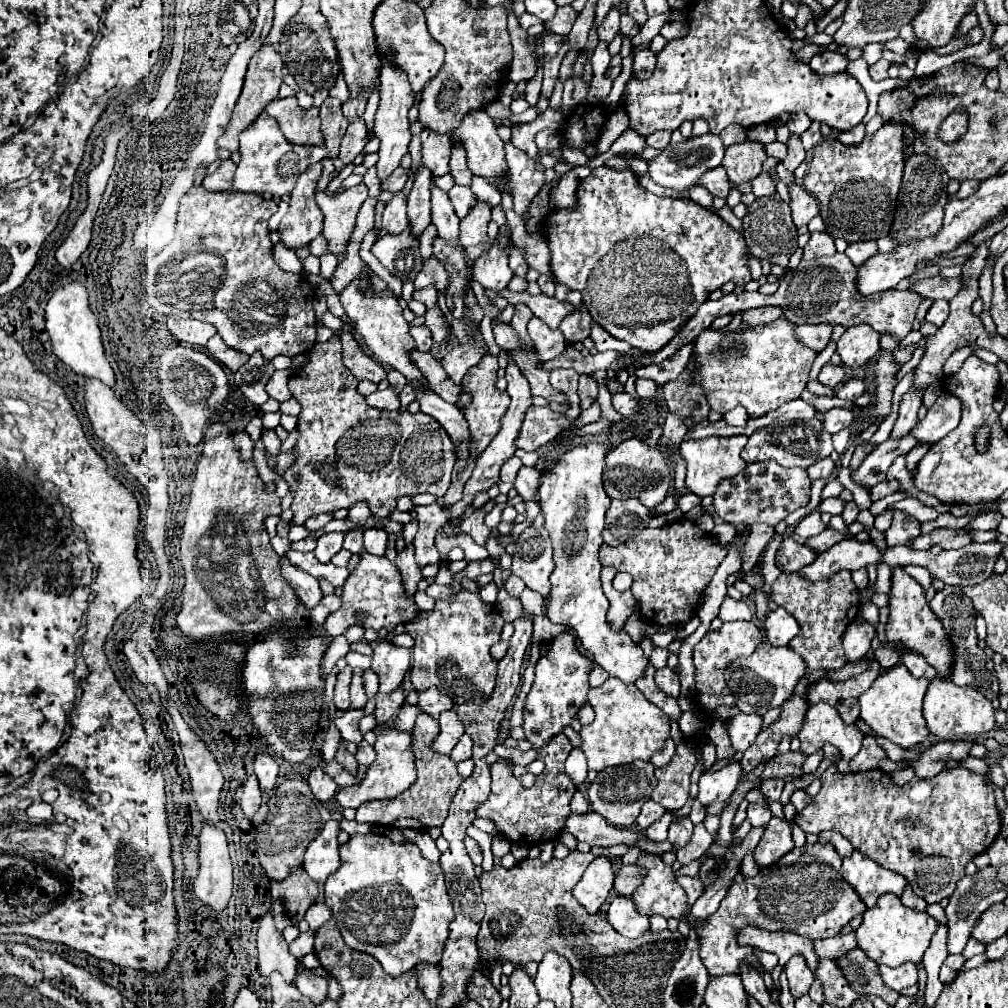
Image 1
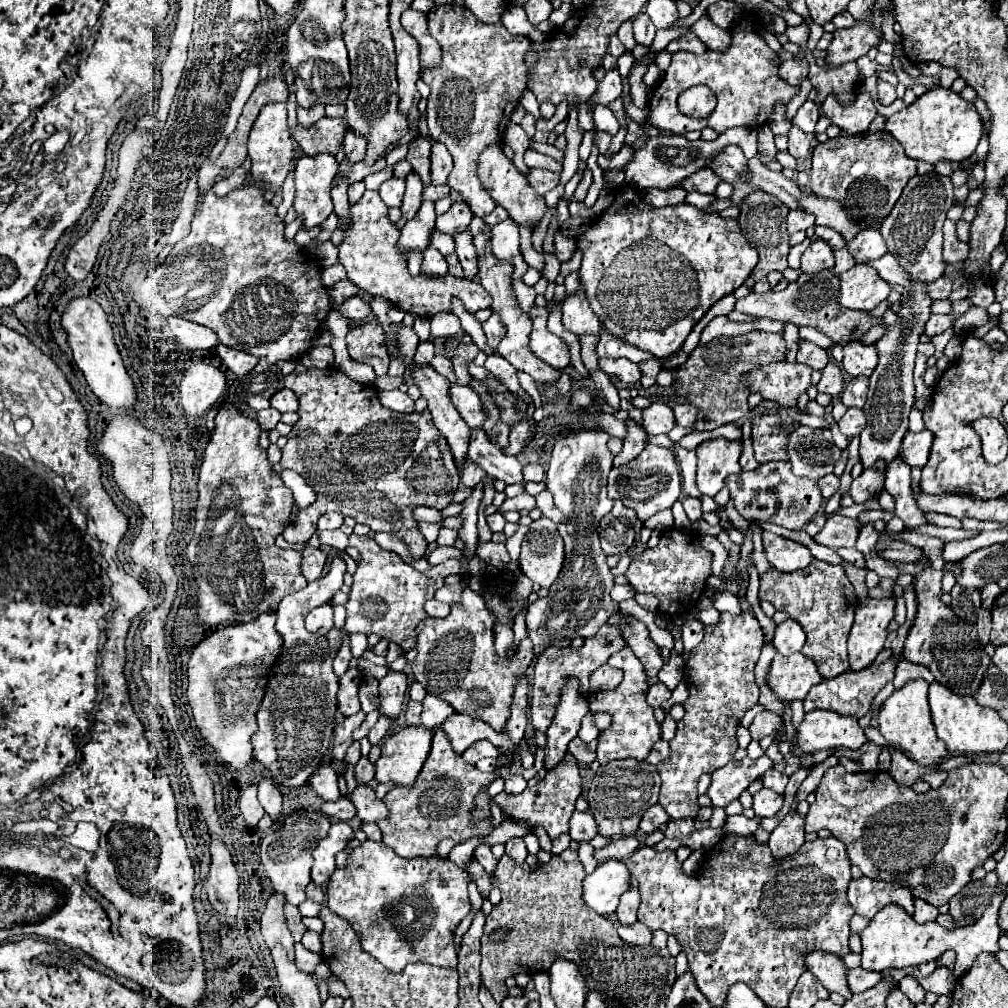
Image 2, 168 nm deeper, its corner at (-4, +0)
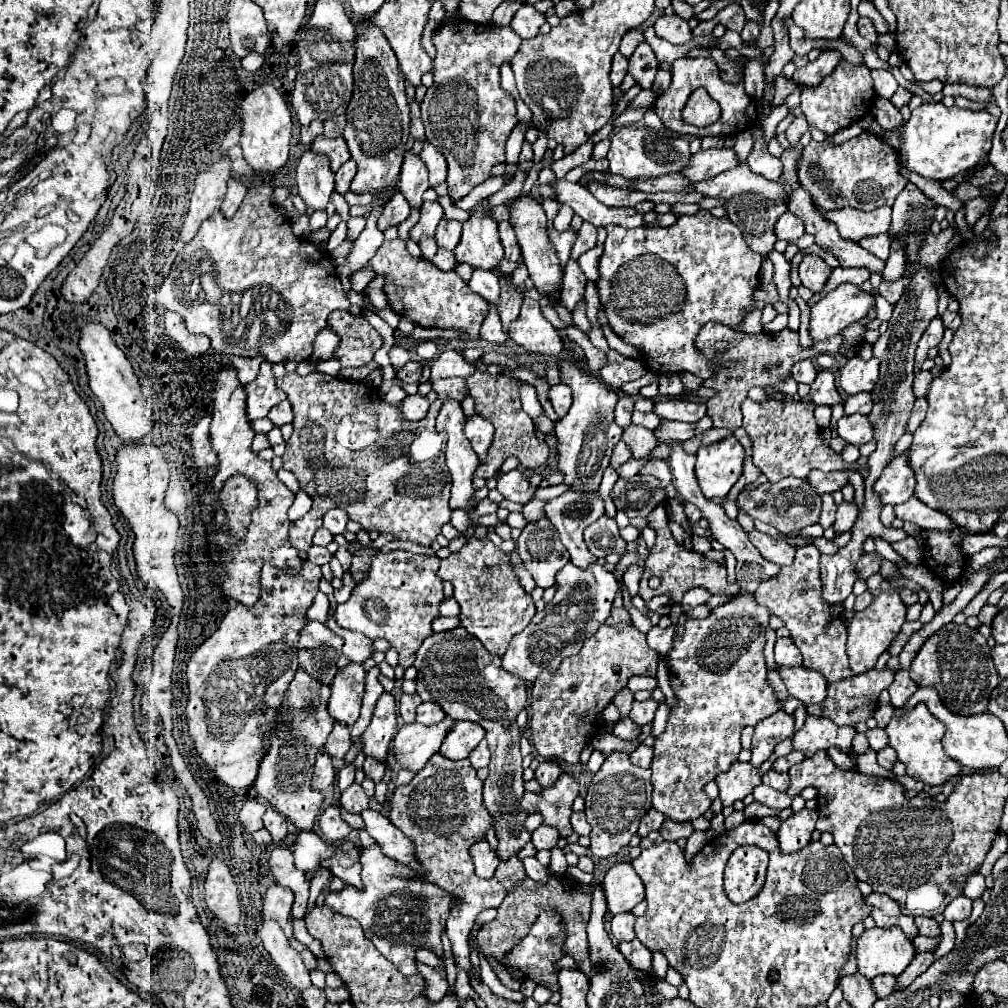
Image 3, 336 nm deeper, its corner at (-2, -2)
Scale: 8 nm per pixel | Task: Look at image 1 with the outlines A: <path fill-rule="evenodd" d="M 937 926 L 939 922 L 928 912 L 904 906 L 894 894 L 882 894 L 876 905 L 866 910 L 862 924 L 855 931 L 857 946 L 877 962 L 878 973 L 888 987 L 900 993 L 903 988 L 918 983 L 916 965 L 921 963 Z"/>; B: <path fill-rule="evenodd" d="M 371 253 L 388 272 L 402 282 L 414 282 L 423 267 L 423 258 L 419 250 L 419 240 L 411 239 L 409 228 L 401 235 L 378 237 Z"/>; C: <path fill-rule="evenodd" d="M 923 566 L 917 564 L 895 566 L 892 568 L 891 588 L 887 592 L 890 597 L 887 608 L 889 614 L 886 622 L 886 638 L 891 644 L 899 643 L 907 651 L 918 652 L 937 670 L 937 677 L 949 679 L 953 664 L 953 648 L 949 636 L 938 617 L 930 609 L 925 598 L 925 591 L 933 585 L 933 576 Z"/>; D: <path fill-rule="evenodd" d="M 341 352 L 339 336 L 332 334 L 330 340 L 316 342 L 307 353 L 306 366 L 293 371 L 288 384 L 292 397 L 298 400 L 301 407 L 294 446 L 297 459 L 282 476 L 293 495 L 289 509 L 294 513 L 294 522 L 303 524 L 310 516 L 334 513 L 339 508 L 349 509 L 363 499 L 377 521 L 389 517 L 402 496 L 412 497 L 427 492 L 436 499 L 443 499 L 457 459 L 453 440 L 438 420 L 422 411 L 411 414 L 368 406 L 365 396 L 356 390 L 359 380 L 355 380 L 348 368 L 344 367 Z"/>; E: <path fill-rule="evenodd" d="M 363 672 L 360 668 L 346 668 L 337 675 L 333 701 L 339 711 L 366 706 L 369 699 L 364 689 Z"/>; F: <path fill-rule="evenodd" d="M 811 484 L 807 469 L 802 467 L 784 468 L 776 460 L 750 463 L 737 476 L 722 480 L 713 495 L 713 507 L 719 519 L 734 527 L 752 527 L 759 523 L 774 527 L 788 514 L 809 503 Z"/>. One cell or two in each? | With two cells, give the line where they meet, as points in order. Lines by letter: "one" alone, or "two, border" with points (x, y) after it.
A: two, border (877, 963), (884, 963), (891, 967), (908, 961), (913, 961), (916, 964)
B: one
C: two, border (904, 567), (914, 579), (925, 590)
D: one
E: two, border (352, 670), (350, 679), (350, 707)
F: one

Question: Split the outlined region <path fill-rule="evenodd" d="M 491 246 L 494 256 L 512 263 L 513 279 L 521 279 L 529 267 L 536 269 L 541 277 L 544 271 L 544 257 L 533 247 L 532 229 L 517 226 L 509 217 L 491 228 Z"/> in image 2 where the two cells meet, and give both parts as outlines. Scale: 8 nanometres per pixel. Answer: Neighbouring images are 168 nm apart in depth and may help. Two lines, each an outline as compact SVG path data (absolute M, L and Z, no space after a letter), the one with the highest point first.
M509 217L491 228L491 246L494 256L499 260L512 263L514 266L513 279L521 279L528 270L528 264L524 262L521 250L519 250L519 228Z
M519 226L519 250L521 250L524 262L528 264L528 267L536 269L541 277L543 277L544 271L544 257L541 256L533 247L531 236L532 229L524 226Z

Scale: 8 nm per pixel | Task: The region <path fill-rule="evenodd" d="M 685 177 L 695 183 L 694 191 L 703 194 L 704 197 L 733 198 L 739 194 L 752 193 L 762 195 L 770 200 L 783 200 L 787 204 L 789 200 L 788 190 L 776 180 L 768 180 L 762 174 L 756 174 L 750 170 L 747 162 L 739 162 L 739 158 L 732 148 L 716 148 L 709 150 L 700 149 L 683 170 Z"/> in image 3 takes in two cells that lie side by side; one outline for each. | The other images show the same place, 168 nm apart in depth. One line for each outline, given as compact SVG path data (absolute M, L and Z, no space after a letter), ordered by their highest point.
M732 148L700 149L683 170L692 183L714 178L717 174L732 170L739 164L739 158Z
M739 162L732 170L717 174L714 178L695 183L695 192L704 197L733 198L739 194L752 193L762 195L770 200L789 200L788 190L776 180L768 180L762 174L750 170L747 162Z

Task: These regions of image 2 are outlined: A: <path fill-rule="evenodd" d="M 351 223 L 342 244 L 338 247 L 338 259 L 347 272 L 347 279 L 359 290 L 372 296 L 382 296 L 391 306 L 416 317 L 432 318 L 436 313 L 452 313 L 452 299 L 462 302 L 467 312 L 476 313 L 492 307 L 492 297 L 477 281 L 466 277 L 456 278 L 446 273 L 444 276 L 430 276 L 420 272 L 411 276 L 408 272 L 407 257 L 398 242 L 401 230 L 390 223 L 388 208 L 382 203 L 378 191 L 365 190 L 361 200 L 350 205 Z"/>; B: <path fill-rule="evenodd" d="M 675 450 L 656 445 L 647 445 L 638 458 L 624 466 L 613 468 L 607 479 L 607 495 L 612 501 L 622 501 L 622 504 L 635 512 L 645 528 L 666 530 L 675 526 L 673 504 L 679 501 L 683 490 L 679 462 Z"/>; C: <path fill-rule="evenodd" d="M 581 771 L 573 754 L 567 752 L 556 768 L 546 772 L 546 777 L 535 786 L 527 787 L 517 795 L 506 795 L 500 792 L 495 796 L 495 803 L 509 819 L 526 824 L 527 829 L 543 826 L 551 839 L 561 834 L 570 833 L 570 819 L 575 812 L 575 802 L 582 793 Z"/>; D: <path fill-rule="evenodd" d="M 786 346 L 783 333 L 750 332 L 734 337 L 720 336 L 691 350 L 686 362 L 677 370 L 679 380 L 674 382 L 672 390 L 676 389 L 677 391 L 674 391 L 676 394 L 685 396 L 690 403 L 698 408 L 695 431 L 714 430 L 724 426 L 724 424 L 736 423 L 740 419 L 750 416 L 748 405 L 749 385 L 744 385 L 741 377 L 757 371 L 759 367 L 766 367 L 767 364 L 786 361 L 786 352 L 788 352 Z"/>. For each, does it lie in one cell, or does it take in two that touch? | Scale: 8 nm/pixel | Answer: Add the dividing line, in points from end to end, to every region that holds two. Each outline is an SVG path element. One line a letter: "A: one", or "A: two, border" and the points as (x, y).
A: one
B: two, border (671, 509), (661, 509), (642, 522)
C: one
D: one

